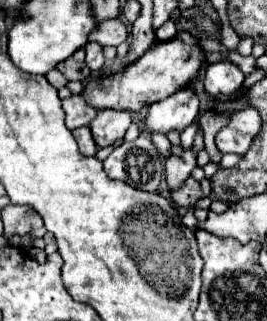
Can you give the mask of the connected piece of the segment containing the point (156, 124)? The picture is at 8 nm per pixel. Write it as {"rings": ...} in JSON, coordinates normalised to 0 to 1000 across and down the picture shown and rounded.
{"rings":[[[689,274],[554,336],[554,355],[539,368],[539,405],[599,417],[629,417],[644,405],[682,411],[697,393],[734,380],[742,355],[749,318],[734,287]]]}

